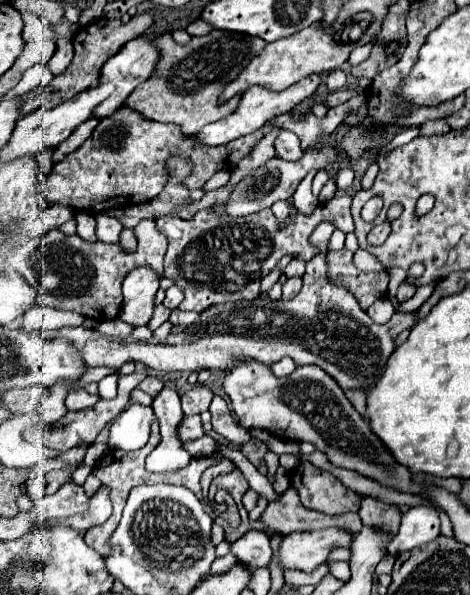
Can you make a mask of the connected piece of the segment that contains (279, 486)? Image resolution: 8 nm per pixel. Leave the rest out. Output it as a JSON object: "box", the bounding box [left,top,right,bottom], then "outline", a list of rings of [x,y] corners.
{"box":[274,467,290,495],"outline":[[[278,467],[276,471],[276,481],[274,481],[274,491],[278,495],[282,495],[286,489],[288,489],[290,479],[287,470],[284,467]]]}

